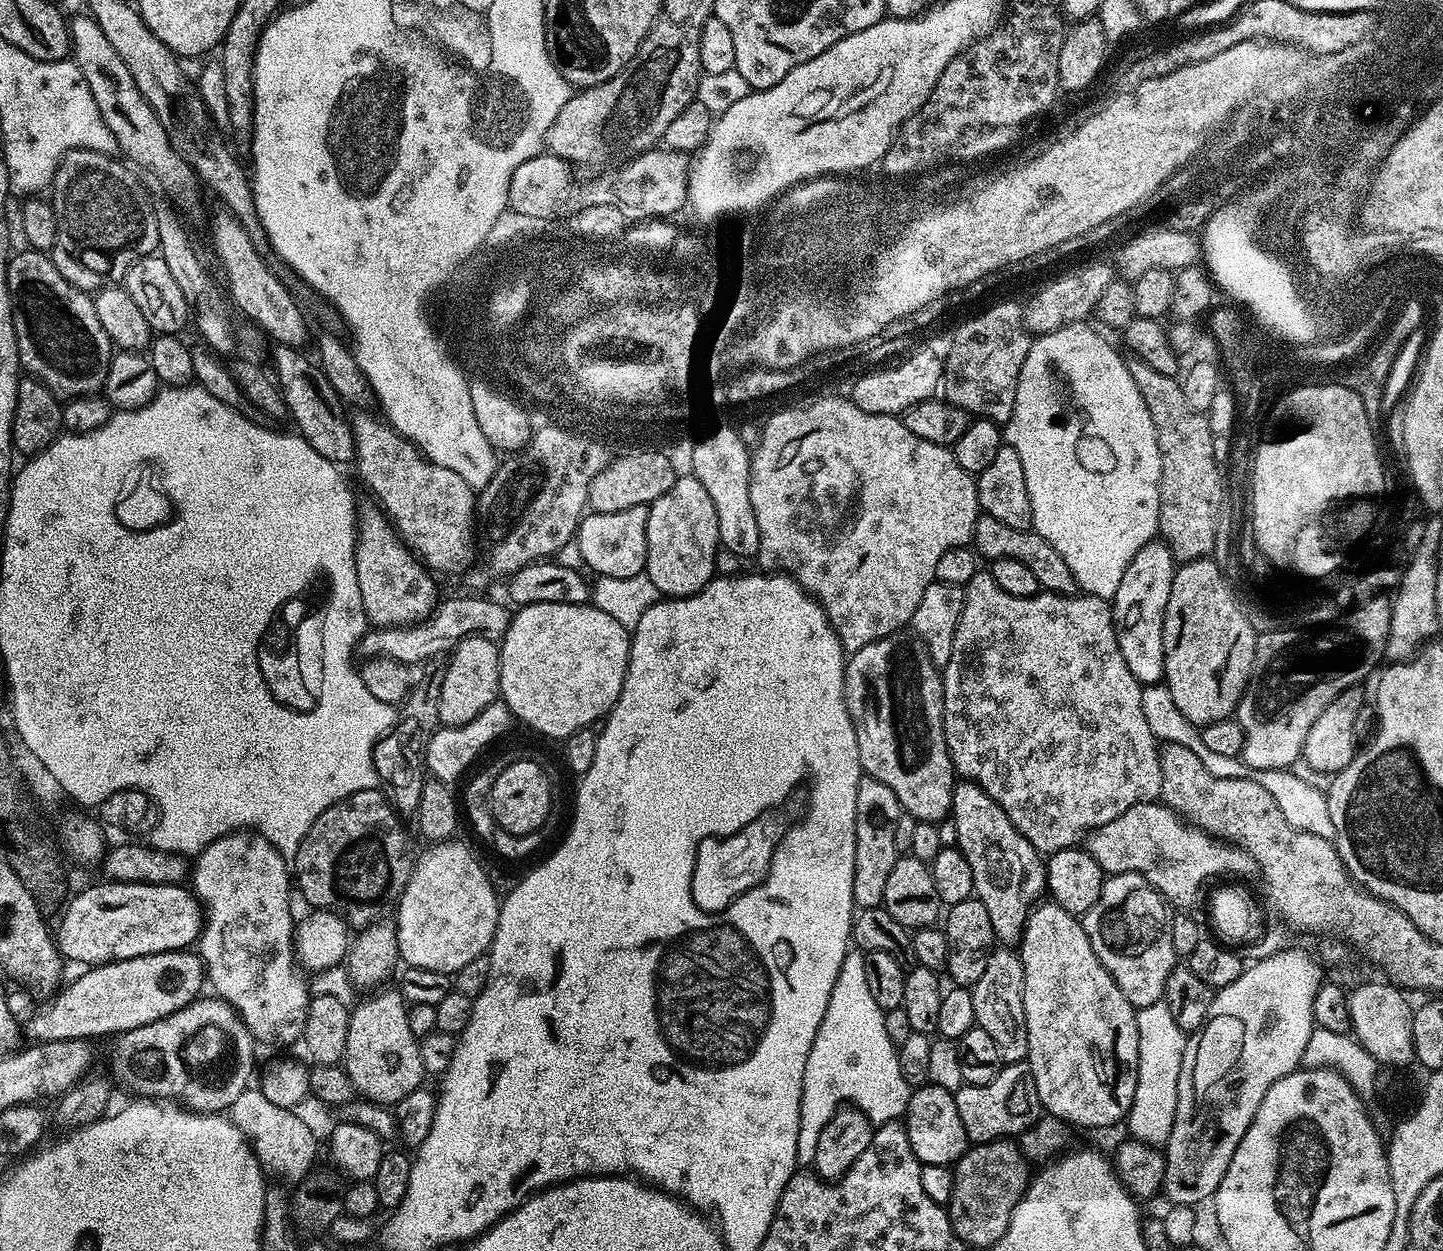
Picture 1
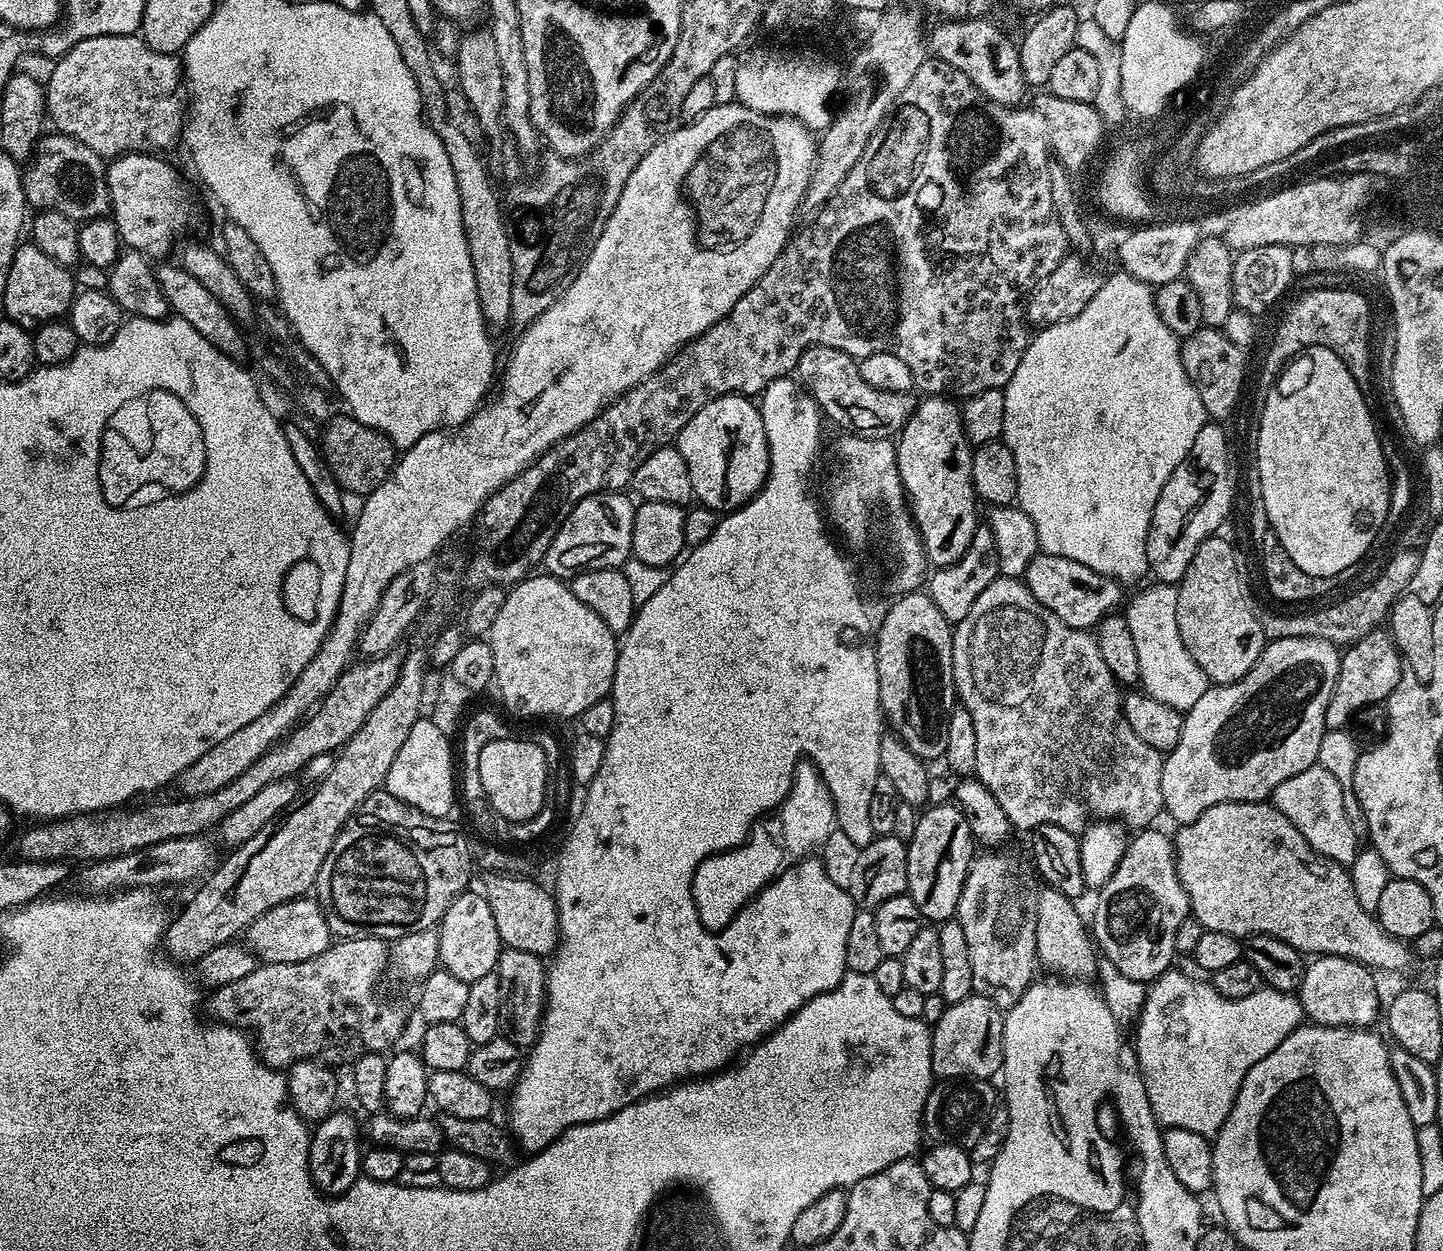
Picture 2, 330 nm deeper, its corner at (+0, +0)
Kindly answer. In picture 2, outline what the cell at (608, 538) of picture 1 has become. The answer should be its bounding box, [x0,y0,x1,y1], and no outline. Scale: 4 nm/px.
[543,491,636,578]

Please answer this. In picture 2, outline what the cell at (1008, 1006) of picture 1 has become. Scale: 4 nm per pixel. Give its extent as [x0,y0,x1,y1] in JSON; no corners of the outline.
[954,850,1038,1010]

